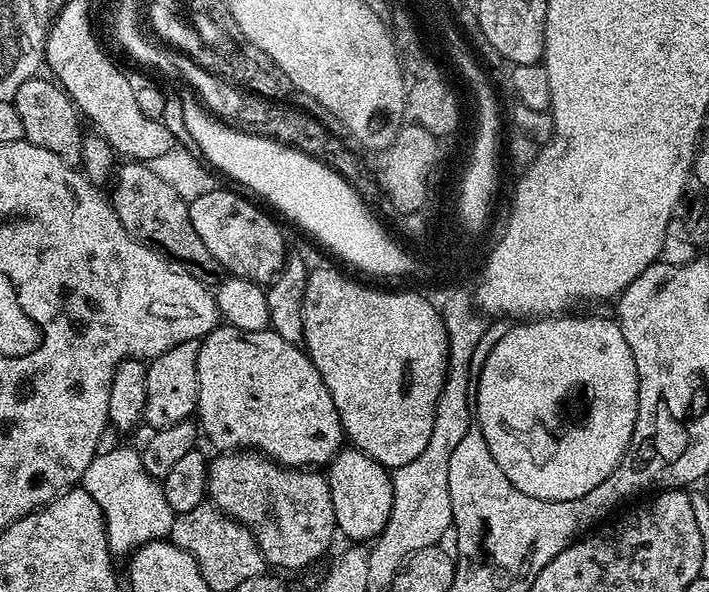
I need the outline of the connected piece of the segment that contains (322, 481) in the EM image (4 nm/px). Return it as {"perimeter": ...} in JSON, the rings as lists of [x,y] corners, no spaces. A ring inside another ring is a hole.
{"perimeter":[[[228,450],[215,461],[211,461],[208,470],[208,491],[206,493],[207,499],[211,501],[215,507],[219,508],[224,515],[236,520],[243,526],[248,528],[250,534],[256,539],[256,544],[260,548],[260,553],[264,555],[265,561],[269,565],[272,564],[276,568],[304,568],[307,564],[312,564],[328,547],[332,544],[332,539],[337,539],[338,529],[336,526],[336,519],[334,518],[334,502],[330,498],[330,486],[328,485],[327,479],[323,475],[319,476],[319,471],[316,470],[305,470],[302,468],[285,468],[282,464],[277,464],[275,460],[269,460],[267,456],[255,451],[255,450]]]}

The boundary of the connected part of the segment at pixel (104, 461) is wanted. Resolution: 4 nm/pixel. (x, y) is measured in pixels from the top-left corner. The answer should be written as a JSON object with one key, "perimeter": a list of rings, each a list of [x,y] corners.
{"perimeter":[[[112,448],[97,453],[86,468],[80,486],[103,512],[108,551],[113,557],[126,558],[142,545],[171,535],[176,514],[170,509],[161,483],[146,472],[136,448]]]}

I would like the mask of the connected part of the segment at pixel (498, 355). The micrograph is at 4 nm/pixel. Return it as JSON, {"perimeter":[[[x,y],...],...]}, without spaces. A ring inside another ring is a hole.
{"perimeter":[[[557,314],[516,322],[488,352],[474,380],[474,424],[482,430],[502,474],[530,498],[570,502],[590,494],[620,465],[638,414],[640,375],[615,319]]]}

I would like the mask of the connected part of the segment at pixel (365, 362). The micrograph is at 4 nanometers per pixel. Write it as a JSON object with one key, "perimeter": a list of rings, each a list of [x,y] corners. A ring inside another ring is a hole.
{"perimeter":[[[329,266],[317,272],[308,273],[306,282],[306,298],[304,299],[304,343],[308,356],[314,362],[318,374],[322,374],[322,382],[326,382],[326,390],[330,390],[330,398],[334,398],[334,406],[338,410],[338,418],[344,427],[345,437],[360,452],[374,458],[382,467],[389,470],[406,466],[406,462],[414,462],[422,450],[426,450],[426,442],[430,442],[430,430],[434,430],[434,410],[438,402],[438,394],[444,385],[444,375],[448,369],[448,326],[444,322],[441,309],[436,309],[424,296],[416,292],[379,292],[376,288],[363,288],[352,280],[347,280],[335,267]]]}

